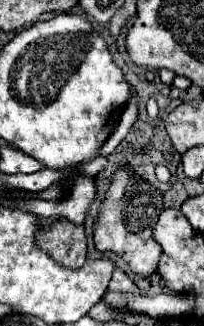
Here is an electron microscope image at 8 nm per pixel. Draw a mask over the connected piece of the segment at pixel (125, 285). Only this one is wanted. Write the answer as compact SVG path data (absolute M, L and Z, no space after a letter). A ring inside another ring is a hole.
M116 270L116 274L112 276L108 290L110 290L110 292L122 292L122 294L140 296L140 290L138 290L138 286L134 284L134 280L132 280L130 276L126 276L126 274L120 274L120 270Z

